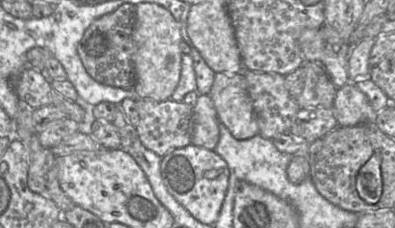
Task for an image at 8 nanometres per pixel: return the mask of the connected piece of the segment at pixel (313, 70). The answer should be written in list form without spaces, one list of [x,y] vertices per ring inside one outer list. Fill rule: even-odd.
[[[305,61],[305,81],[301,93],[294,98],[300,108],[331,108],[337,87],[320,63]]]

